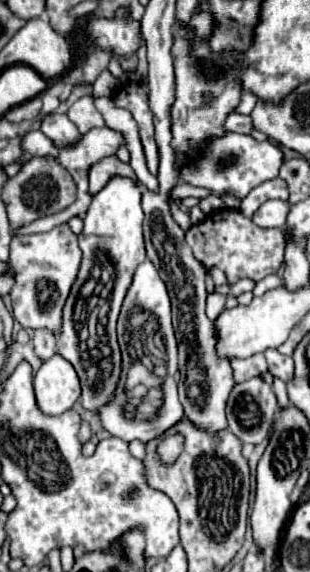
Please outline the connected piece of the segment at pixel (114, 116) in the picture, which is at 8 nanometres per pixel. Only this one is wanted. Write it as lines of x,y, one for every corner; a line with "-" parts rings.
96,97
94,99
94,105
96,109
102,113
106,125
110,129
116,129
116,131
122,131
124,133
124,139
126,139
126,149
130,151
130,167
134,169
136,177
152,191
156,193
158,191
158,177
152,175
146,167
146,157
144,157
144,149
142,149
142,143
138,139
138,127
136,127
136,121
132,119
132,115
124,109
118,109
114,107
112,99
110,97

